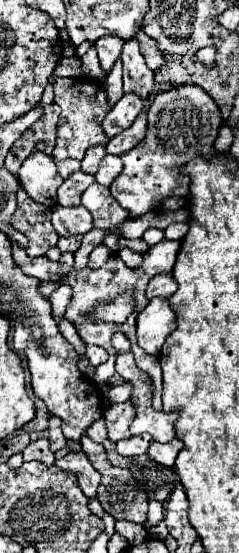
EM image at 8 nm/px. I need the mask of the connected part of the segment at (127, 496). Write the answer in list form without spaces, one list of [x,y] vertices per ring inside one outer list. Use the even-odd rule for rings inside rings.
[[[89,437],[81,439],[81,447],[89,457],[91,465],[101,473],[101,485],[97,499],[101,501],[103,509],[113,515],[115,519],[145,523],[147,519],[147,495],[145,491],[133,481],[129,469],[113,467],[101,445],[93,443]]]

